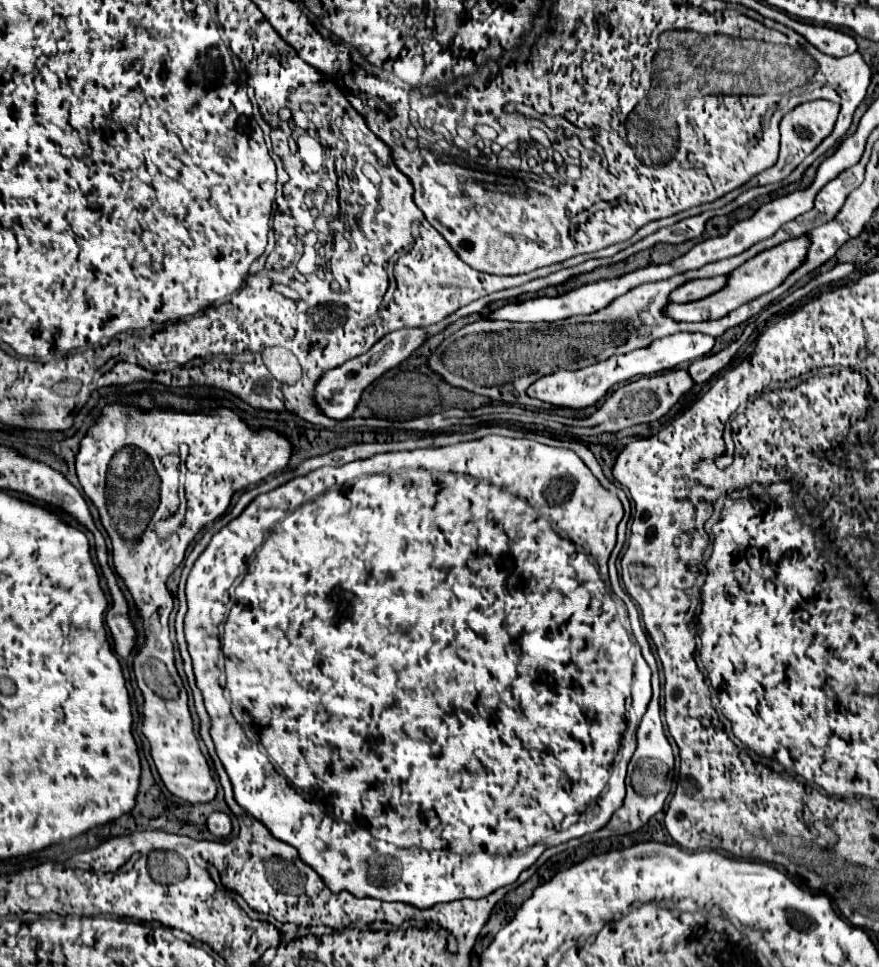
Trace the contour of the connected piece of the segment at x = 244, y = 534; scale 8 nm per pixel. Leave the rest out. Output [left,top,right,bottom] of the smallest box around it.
[184,436,652,910]

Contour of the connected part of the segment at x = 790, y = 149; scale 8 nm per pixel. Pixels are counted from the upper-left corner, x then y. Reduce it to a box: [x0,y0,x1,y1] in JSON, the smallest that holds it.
[723,100,839,204]

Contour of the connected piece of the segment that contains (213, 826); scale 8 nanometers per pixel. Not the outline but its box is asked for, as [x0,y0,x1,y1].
[207,812,231,838]

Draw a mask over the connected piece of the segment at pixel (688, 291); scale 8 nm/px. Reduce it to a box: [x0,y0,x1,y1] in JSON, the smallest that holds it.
[669,276,727,302]

